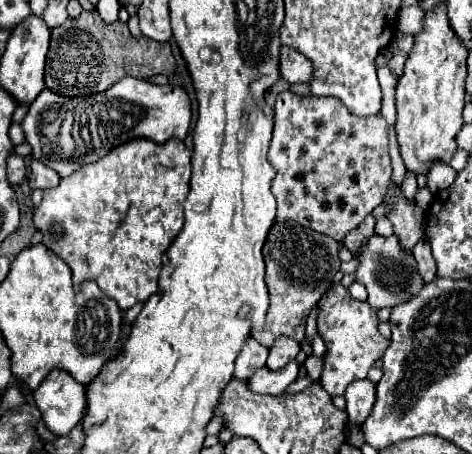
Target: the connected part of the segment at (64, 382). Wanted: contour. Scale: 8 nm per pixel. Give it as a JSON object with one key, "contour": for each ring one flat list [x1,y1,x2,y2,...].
{"contour":[[54,369,34,391,34,401,42,413,46,429,58,437,72,431,84,413,84,385,72,379,68,371]]}

